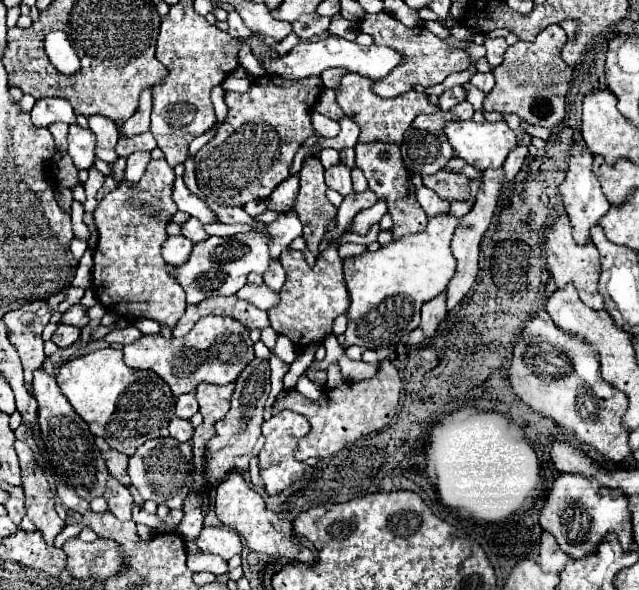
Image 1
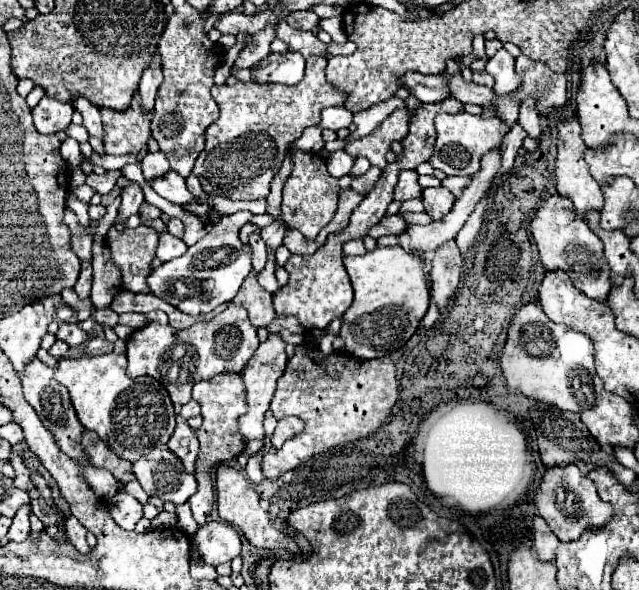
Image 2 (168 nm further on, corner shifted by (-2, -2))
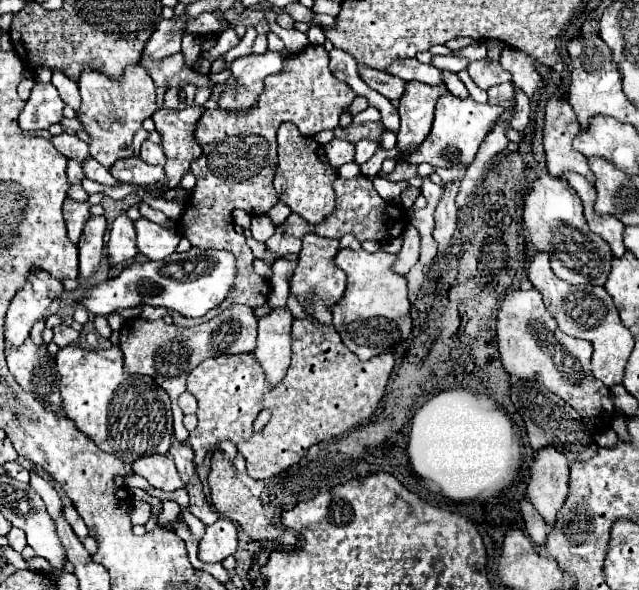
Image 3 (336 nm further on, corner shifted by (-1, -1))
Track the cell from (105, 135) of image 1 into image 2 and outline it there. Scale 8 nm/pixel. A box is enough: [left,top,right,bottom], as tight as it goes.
[72,98,104,140]

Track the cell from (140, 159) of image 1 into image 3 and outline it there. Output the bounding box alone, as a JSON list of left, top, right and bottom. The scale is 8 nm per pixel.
[107,213,137,265]

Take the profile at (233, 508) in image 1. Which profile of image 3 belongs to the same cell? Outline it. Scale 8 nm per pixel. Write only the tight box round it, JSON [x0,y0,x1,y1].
[209,451,271,541]

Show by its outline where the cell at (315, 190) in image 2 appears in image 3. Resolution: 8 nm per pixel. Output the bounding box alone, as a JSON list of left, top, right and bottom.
[273,123,337,223]

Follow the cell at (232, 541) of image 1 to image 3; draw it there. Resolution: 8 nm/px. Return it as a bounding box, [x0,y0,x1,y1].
[199,517,237,563]

